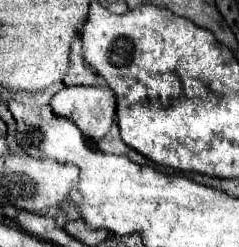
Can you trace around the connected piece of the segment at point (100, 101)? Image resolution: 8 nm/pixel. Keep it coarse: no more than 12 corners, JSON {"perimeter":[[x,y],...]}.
{"perimeter":[[67,86],[51,98],[93,140],[115,120],[109,86]]}

